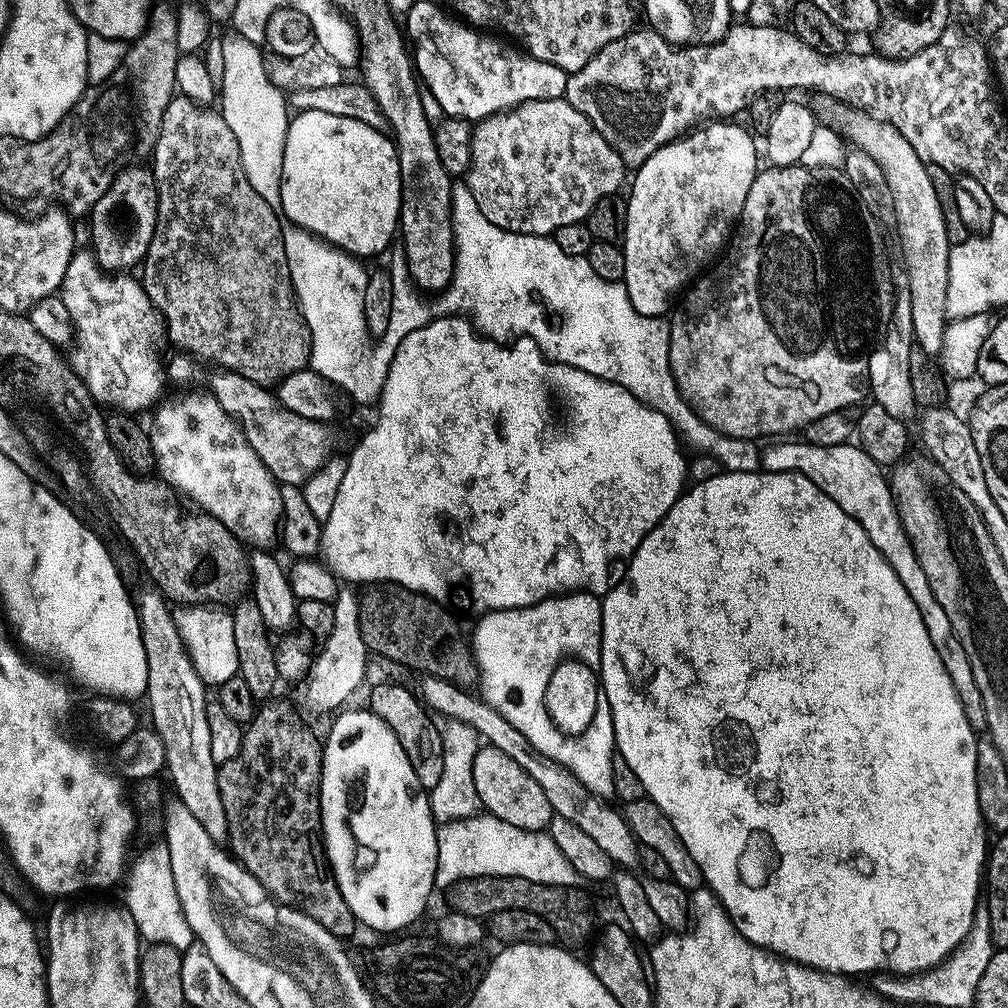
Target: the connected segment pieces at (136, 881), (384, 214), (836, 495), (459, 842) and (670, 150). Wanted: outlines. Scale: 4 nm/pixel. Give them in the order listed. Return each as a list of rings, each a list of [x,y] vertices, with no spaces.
[[[157,842],[153,848],[146,849],[134,864],[135,860],[126,876],[128,889],[124,892],[123,903],[134,918],[136,931],[148,944],[169,944],[183,954],[194,943],[194,935],[178,902],[178,890],[174,890],[174,870],[170,870],[167,844]]]
[[[323,110],[297,111],[289,119],[282,158],[279,211],[291,223],[327,240],[353,258],[376,256],[388,248],[396,223],[402,220],[402,181],[395,143],[383,131],[354,117],[340,117]]]
[[[799,439],[792,440],[789,444],[784,442],[772,442],[769,448],[765,447],[762,452],[762,468],[766,472],[801,472],[810,482],[814,482],[846,514],[853,516],[866,530],[870,542],[886,558],[886,562],[898,574],[898,582],[906,586],[906,594],[914,598],[914,606],[922,614],[922,622],[926,622],[926,634],[930,634],[930,642],[934,642],[934,650],[942,658],[942,666],[946,666],[946,674],[950,674],[950,682],[954,682],[954,690],[964,707],[964,714],[970,726],[980,730],[988,723],[986,714],[986,696],[978,688],[978,683],[974,680],[974,674],[970,670],[968,654],[964,652],[959,641],[956,640],[951,622],[946,616],[946,611],[938,604],[934,593],[926,580],[922,566],[919,565],[911,542],[900,523],[900,515],[897,512],[897,501],[894,499],[894,492],[888,489],[888,484],[884,481],[881,465],[876,464],[863,448],[855,443],[849,442],[838,446],[814,446],[805,444]]]
[[[491,814],[441,823],[436,830],[436,884],[447,890],[459,880],[479,876],[517,876],[552,890],[576,886],[582,880],[547,831],[522,830]]]
[[[728,122],[708,123],[700,126],[705,126],[705,128],[697,127],[695,130],[689,131],[687,134],[679,138],[669,139],[669,144],[662,145],[653,156],[646,157],[644,165],[637,170],[636,177],[632,180],[632,193],[627,193],[628,221],[626,222],[626,230],[622,237],[622,247],[624,249],[624,257],[626,258],[626,274],[624,275],[622,283],[624,289],[628,291],[628,297],[634,306],[634,310],[638,310],[640,316],[663,317],[665,315],[664,311],[671,306],[672,299],[676,296],[676,291],[678,291],[678,296],[681,289],[685,286],[691,285],[693,281],[695,281],[697,277],[699,277],[701,273],[703,273],[705,269],[707,269],[709,265],[711,265],[713,261],[725,251],[726,245],[729,243],[730,237],[733,235],[734,229],[737,227],[740,215],[742,214],[742,206],[746,202],[746,194],[750,190],[750,186],[756,177],[758,171],[758,163],[756,164],[758,144],[755,144],[755,142],[752,141],[751,134],[740,124],[724,124]]]

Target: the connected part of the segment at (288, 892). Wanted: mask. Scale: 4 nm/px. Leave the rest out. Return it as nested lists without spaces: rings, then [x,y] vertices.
[[[275,700],[261,703],[257,707],[252,723],[244,728],[238,754],[230,758],[230,762],[219,765],[218,790],[221,791],[228,823],[226,837],[232,843],[230,852],[261,880],[277,901],[285,905],[305,904],[312,911],[311,915],[319,918],[333,936],[352,936],[358,929],[357,918],[350,906],[346,906],[346,898],[342,898],[336,877],[328,866],[328,857],[324,854],[320,827],[320,771],[324,753],[322,740],[319,735],[316,737],[310,729],[300,725],[300,720],[290,705]]]

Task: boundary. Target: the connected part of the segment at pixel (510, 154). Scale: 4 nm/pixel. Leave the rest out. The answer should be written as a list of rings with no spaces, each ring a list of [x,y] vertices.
[[[565,98],[531,100],[479,121],[472,132],[472,167],[466,173],[466,183],[482,214],[494,226],[523,236],[551,237],[562,226],[587,221],[593,206],[603,196],[619,193],[624,180],[623,158],[595,127]]]

